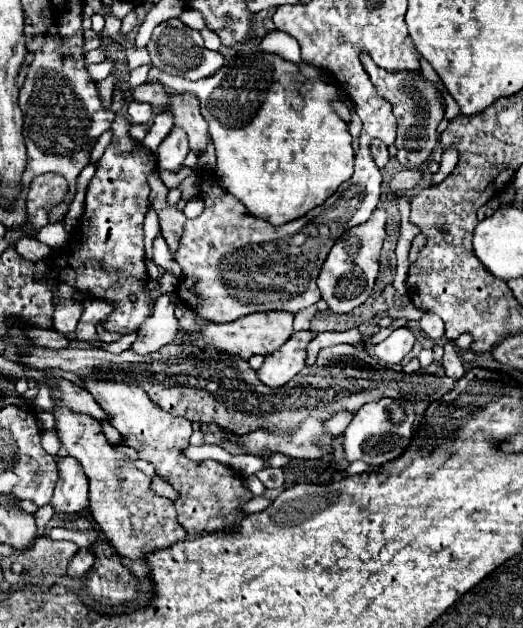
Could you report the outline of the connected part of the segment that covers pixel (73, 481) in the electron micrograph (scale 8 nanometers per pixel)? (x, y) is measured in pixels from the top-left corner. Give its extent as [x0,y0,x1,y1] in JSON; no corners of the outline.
[51,458,89,518]

